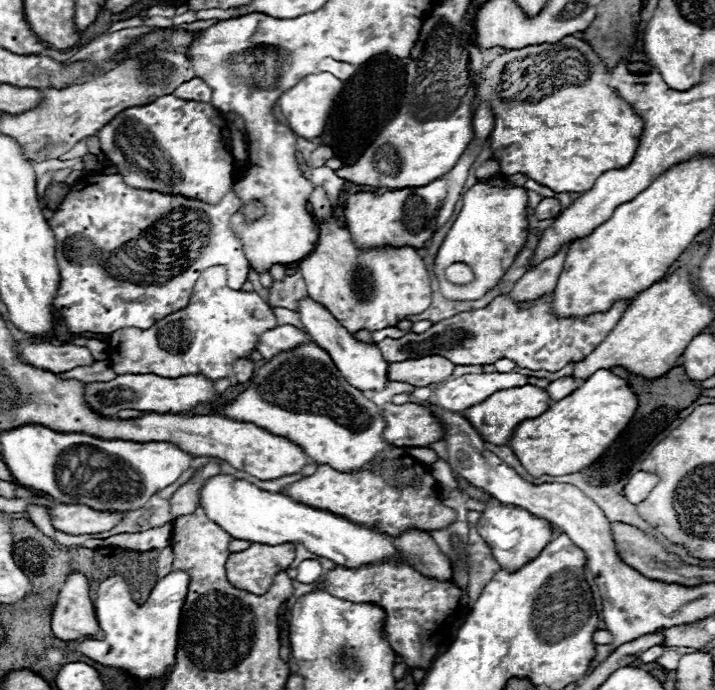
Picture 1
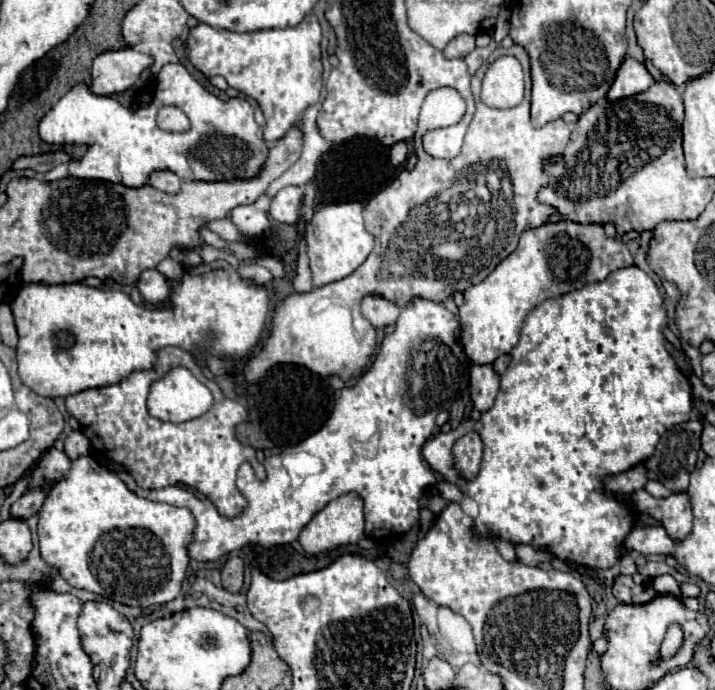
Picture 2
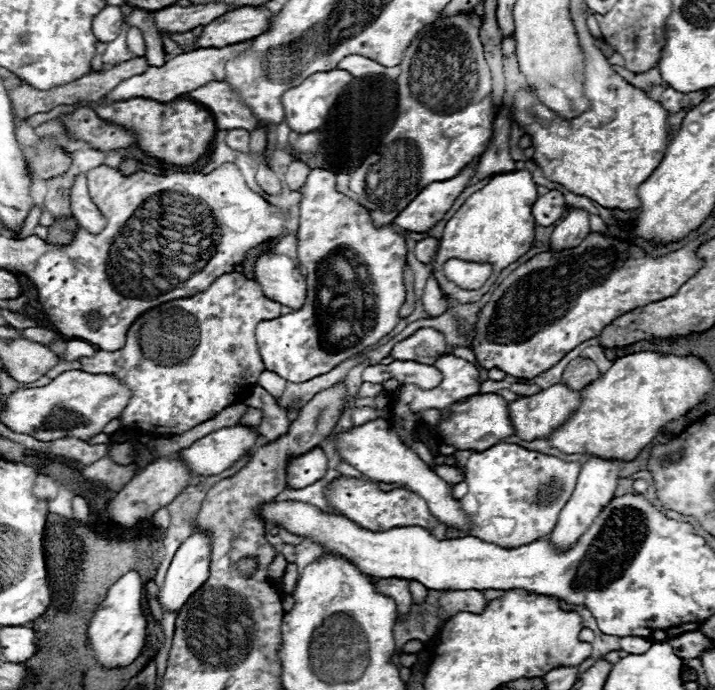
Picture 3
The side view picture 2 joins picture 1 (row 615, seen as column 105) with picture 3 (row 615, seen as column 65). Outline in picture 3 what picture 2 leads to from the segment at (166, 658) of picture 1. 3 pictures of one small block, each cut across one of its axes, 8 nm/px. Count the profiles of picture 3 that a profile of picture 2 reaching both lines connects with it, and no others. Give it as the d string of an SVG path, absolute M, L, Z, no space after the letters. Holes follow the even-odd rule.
M126 572L108 590L108 596L98 606L88 626L88 636L98 662L104 666L128 666L130 662L138 658L146 638L146 618L140 608L140 574L138 572Z

